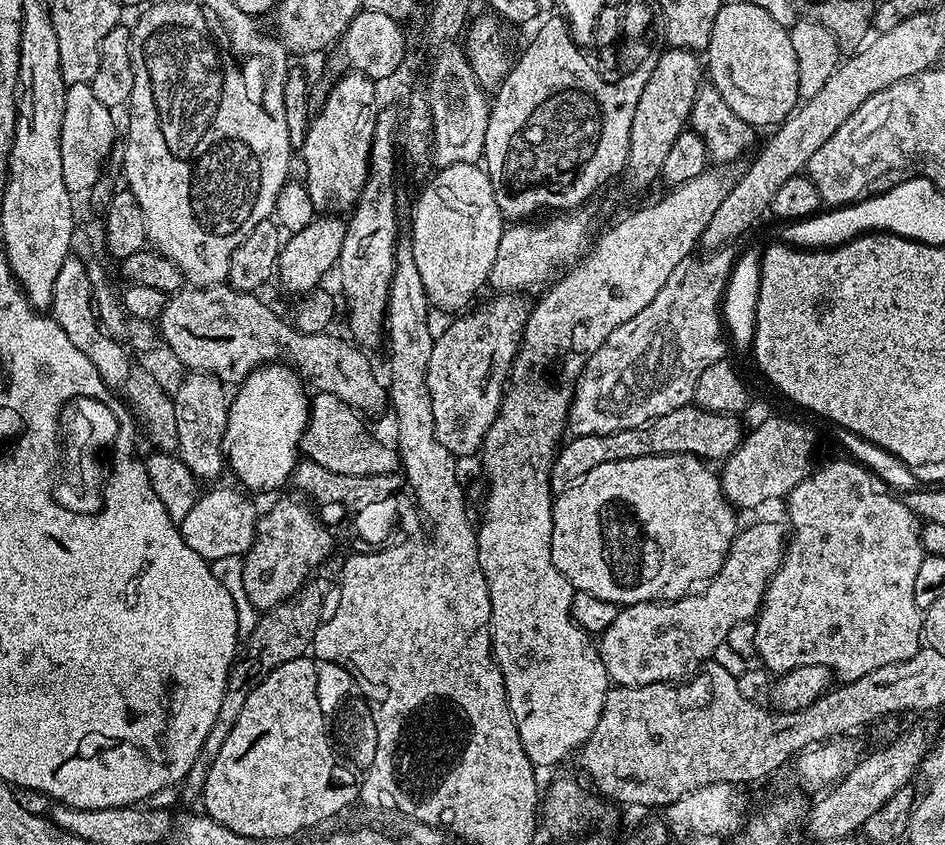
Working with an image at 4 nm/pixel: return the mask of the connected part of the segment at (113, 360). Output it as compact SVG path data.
M69 254L66 262L62 262L62 270L58 270L50 315L58 322L58 326L62 326L62 330L66 330L66 338L70 338L70 342L74 342L74 346L78 346L78 350L82 350L82 354L86 354L86 358L94 362L94 367L98 369L98 374L106 382L106 386L113 390L123 389L134 371L134 365L128 361L129 349L117 339L100 332L87 266L85 261L75 254Z

